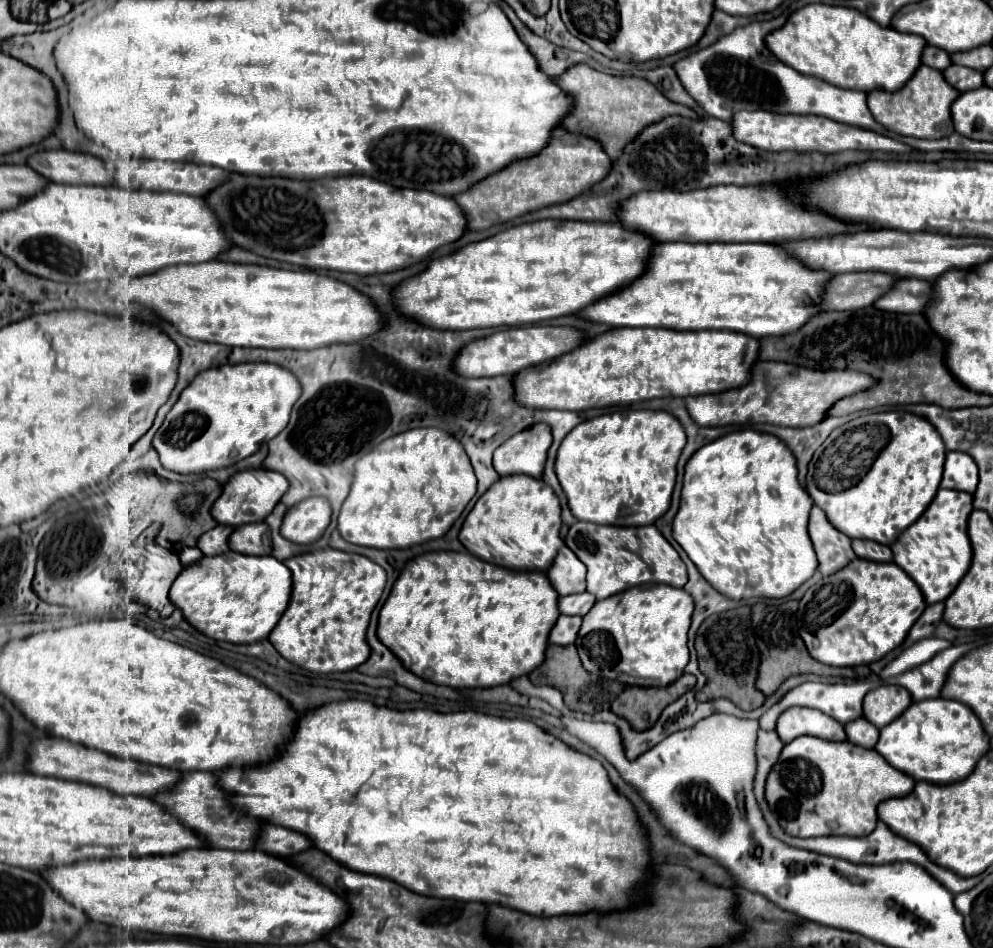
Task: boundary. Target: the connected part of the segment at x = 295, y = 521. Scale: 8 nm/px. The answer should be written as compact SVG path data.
M308 497L288 509L280 527L280 535L292 543L314 543L326 531L330 515L330 503L324 497Z

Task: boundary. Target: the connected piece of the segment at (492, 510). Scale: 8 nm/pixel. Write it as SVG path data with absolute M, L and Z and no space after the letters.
M508 475L500 477L496 485L476 501L458 539L472 555L488 563L520 571L546 571L562 547L560 525L560 501L550 485L528 475Z

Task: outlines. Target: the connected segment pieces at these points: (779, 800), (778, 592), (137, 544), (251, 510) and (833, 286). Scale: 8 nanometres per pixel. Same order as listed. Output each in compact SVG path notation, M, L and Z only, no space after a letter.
M806 735L782 749L766 781L766 799L780 825L790 835L862 837L876 827L878 805L886 799L908 795L914 783L910 775L894 769L876 749Z
M750 429L734 431L704 445L686 463L682 501L672 523L672 537L718 593L730 599L782 599L806 583L818 567L808 535L810 509L812 499L798 481L792 451L774 435Z
M152 523L134 543L132 547L128 549L128 563L122 567L122 583L126 587L126 593L136 601L136 603L142 603L142 605L148 605L152 609L156 609L162 617L168 617L172 611L174 611L174 605L172 601L168 599L168 591L170 591L170 585L174 583L174 579L178 577L178 573L182 571L182 565L180 565L180 559L176 553L156 545L154 537L158 533L160 525Z
M270 469L240 471L232 475L228 483L224 485L222 495L212 507L212 517L222 525L232 525L232 527L254 523L254 521L264 521L286 491L288 491L288 481L280 473L274 473Z
M880 271L840 273L832 277L824 295L824 309L848 311L872 305L878 297L888 293L900 277Z

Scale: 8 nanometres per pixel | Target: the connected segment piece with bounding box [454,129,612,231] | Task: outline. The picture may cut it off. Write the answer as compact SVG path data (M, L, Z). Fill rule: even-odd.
M556 129L548 147L538 155L522 161L514 161L510 167L490 175L488 179L476 183L466 193L454 197L454 201L464 209L470 219L472 231L482 231L492 225L512 221L524 213L538 211L542 207L560 205L572 201L574 197L588 191L592 185L600 183L608 169L612 169L612 159L604 153L602 145L580 133L570 133L566 129Z

